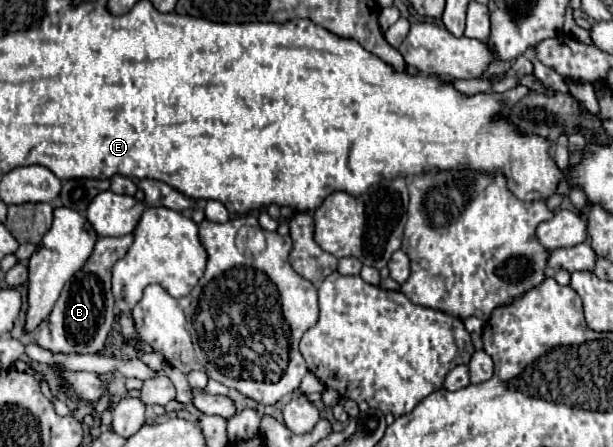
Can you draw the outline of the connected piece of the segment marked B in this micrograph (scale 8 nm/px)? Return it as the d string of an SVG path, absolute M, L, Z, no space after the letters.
M132 233L124 237L100 237L96 241L94 253L88 257L86 265L72 275L72 279L64 285L64 291L60 293L60 299L56 301L50 317L48 317L48 329L50 329L50 341L38 341L36 331L36 343L52 353L78 353L78 355L98 355L104 351L104 343L110 335L110 329L114 325L114 295L112 295L112 267L118 259L122 259L132 245Z

